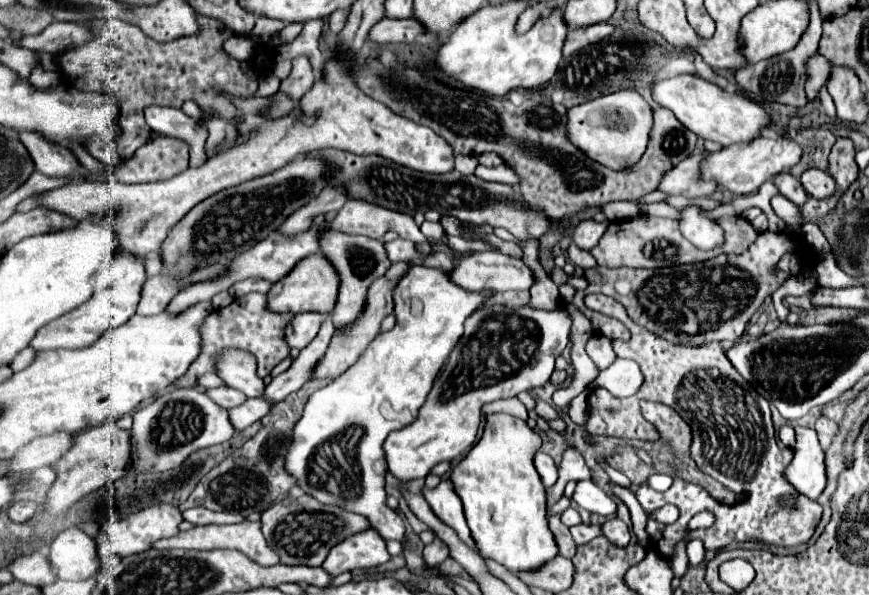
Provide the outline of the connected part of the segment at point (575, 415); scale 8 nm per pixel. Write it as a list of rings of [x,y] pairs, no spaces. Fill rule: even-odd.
[[[584,390],[582,394],[578,394],[572,404],[570,404],[570,418],[580,424],[580,422],[586,422],[588,418],[588,404],[586,404],[586,398],[588,398],[588,392]]]

